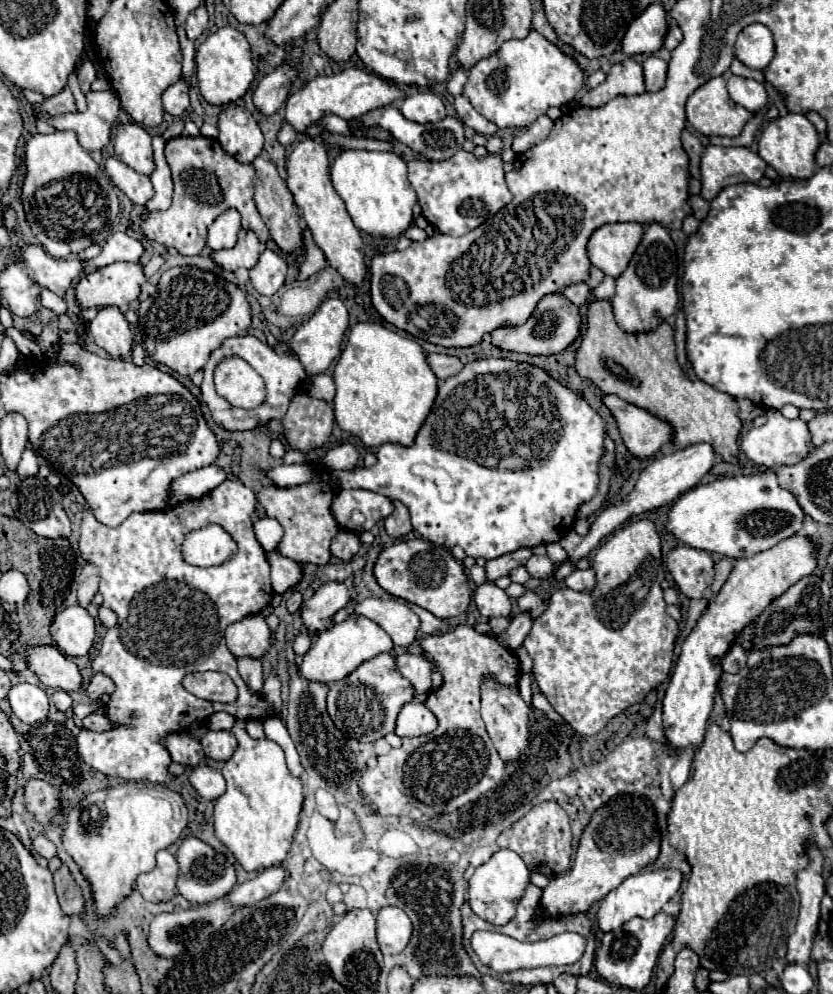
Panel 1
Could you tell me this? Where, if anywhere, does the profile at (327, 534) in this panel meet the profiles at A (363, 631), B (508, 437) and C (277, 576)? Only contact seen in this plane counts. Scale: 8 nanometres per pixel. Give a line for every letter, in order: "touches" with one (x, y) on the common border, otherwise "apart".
A: apart
B: touches (334, 481)
C: touches (287, 557)

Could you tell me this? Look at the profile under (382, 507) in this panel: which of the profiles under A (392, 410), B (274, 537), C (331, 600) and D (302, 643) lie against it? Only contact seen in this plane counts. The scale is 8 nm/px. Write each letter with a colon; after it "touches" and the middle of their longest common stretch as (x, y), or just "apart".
A: apart
B: apart
C: apart
D: apart

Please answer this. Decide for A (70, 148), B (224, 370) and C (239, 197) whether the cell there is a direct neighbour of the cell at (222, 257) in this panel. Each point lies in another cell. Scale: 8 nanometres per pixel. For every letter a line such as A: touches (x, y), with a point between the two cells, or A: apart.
A: apart
B: apart
C: touches (254, 233)

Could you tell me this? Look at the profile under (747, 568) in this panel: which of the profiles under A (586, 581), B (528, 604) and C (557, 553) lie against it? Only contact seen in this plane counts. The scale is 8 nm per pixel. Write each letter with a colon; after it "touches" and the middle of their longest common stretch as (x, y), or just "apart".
A: apart
B: apart
C: apart

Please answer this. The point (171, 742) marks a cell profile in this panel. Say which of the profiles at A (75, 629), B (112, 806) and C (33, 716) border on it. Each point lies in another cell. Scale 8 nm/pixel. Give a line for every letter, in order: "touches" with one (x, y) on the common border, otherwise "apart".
A: apart
B: apart
C: apart

